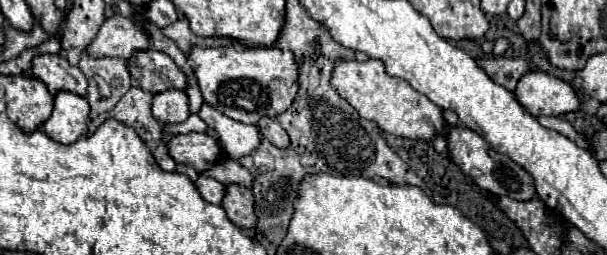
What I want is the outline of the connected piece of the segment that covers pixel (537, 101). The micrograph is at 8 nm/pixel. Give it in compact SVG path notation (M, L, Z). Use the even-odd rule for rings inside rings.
M544 71L526 73L518 81L514 97L534 117L564 115L580 107L580 99L574 89L566 81L560 81Z

